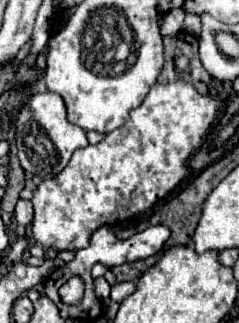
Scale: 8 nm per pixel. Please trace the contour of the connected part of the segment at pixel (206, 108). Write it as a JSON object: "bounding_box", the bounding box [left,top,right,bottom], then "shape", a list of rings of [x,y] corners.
{"bounding_box":[33,81,223,251],"shape":[[[175,81],[167,85],[155,83],[145,97],[145,101],[131,111],[131,119],[105,135],[105,139],[97,145],[87,145],[83,149],[77,149],[67,163],[67,167],[51,177],[41,181],[41,185],[33,193],[33,237],[43,247],[53,247],[57,251],[69,249],[77,251],[81,247],[87,247],[89,237],[95,229],[103,225],[113,225],[119,221],[125,221],[137,213],[143,213],[151,209],[159,199],[163,199],[171,189],[175,189],[189,173],[187,159],[189,155],[201,145],[203,135],[207,129],[219,119],[223,111],[223,103],[213,97],[203,97],[195,91],[195,87],[187,81]]]}

